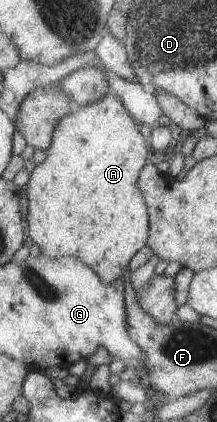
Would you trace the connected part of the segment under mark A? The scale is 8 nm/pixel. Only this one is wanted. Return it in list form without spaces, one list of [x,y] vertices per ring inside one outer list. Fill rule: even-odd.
[[[108,93],[100,100],[77,107],[60,121],[44,163],[33,169],[28,181],[30,243],[38,245],[40,253],[49,258],[72,256],[87,263],[105,284],[118,281],[129,269],[131,259],[147,245],[148,205],[142,197],[139,175],[148,163],[151,148],[142,135],[140,123],[130,115],[118,95]]]

